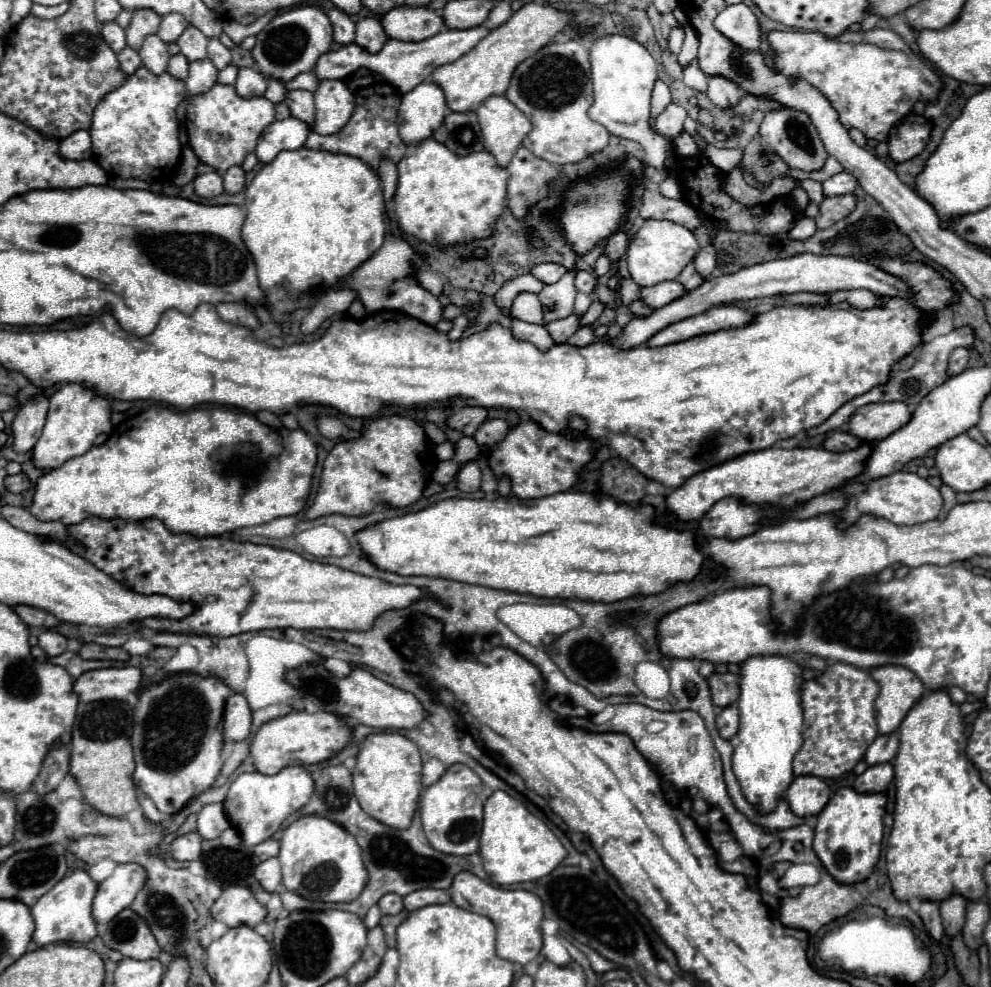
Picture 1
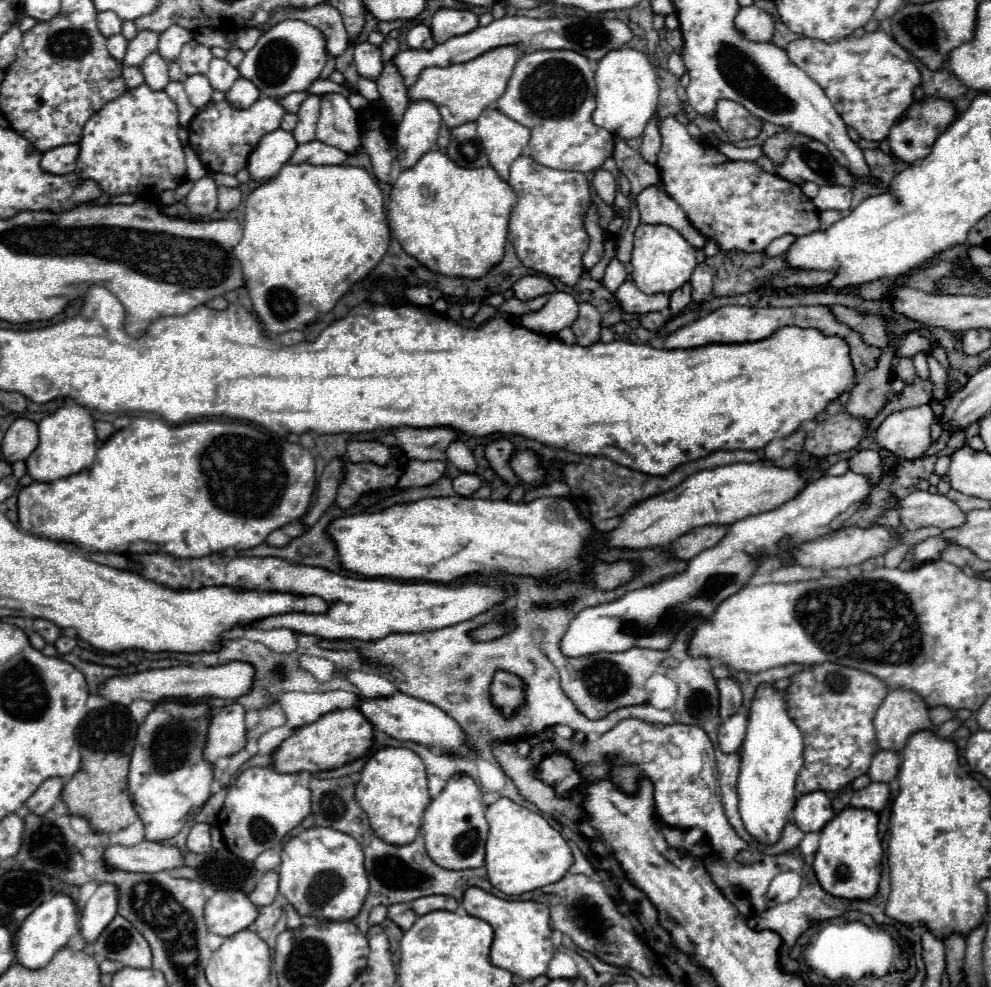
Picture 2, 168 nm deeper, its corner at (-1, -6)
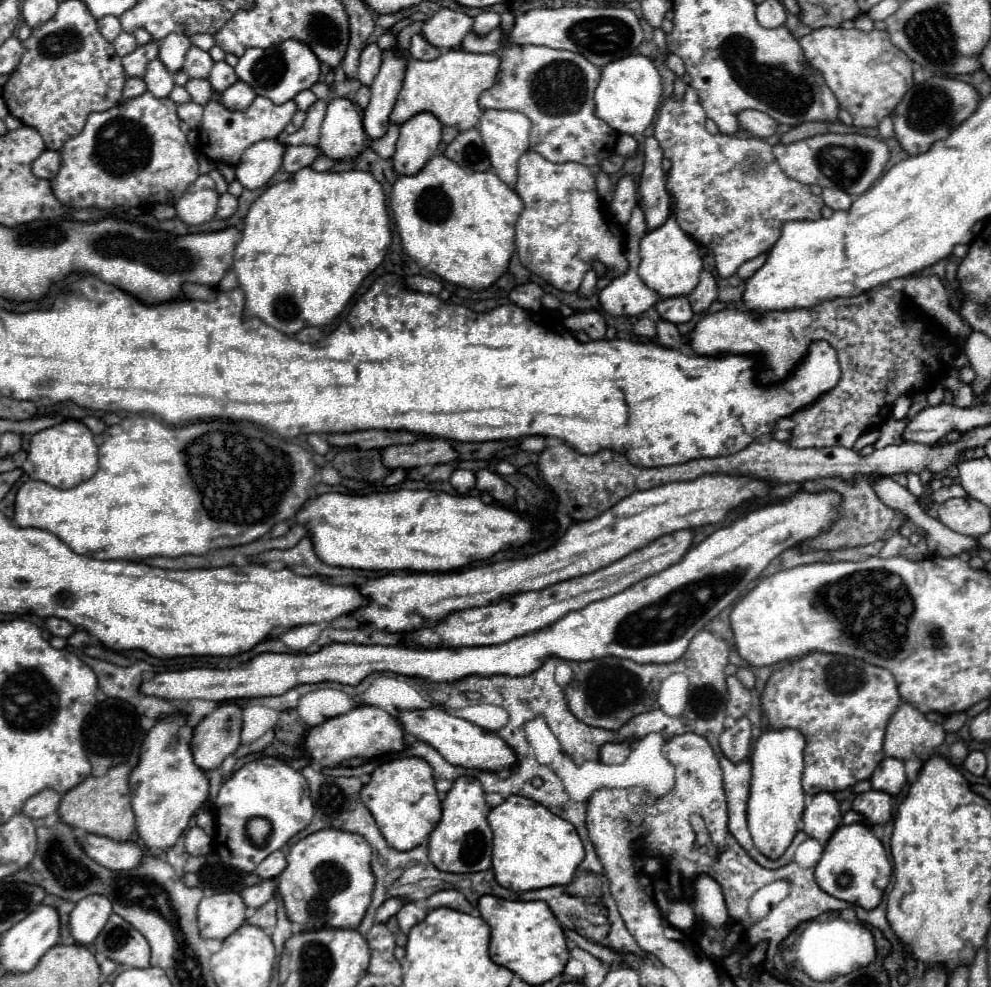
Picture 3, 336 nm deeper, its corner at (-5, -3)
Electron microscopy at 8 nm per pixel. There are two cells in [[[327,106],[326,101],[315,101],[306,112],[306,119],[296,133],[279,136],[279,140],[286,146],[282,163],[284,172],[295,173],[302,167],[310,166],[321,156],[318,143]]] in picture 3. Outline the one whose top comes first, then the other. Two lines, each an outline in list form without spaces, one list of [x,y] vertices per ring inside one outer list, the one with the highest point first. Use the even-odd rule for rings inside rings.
[[[317,100],[308,112],[306,112],[306,119],[303,125],[296,133],[281,135],[279,140],[288,145],[311,145],[318,146],[320,142],[321,124],[325,118],[328,102]]]
[[[288,145],[285,148],[282,170],[287,173],[295,173],[314,163],[321,156],[318,146],[311,145]]]

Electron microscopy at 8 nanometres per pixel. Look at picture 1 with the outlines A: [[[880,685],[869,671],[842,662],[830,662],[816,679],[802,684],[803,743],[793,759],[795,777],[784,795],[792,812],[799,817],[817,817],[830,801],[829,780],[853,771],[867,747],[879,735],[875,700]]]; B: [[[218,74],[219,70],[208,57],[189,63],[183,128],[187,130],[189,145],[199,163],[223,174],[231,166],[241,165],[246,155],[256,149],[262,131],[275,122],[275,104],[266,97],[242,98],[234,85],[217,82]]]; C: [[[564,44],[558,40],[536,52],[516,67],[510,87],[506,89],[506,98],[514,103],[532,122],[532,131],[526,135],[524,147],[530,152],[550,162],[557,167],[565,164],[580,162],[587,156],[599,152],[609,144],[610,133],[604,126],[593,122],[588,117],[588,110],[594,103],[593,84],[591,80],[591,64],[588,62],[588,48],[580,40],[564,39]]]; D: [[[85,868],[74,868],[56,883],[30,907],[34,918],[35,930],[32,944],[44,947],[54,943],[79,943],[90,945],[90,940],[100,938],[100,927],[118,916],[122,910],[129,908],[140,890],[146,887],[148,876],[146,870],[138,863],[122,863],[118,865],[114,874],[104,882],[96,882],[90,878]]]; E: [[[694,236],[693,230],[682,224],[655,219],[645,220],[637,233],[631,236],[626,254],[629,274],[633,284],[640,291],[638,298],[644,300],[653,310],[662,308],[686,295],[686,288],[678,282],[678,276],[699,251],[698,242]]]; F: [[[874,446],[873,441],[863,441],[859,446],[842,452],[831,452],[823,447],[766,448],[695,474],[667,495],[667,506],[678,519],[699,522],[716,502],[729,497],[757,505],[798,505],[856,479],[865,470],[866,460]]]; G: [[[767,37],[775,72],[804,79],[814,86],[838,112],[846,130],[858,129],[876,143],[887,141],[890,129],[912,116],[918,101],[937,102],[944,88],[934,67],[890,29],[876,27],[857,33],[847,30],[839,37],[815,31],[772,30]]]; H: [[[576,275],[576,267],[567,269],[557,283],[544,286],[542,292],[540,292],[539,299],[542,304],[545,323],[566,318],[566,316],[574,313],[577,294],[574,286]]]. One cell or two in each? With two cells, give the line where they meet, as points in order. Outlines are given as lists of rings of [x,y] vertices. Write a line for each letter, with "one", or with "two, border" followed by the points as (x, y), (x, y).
A: two, border (795, 776), (801, 773), (809, 773), (828, 780)
B: two, border (217, 82), (207, 90), (191, 94), (187, 97)
C: one
D: two, border (99, 884), (93, 898), (91, 913), (95, 922), (100, 926)
E: two, border (677, 279), (665, 279), (654, 285), (642, 286), (639, 289)
F: one
G: one
H: one

